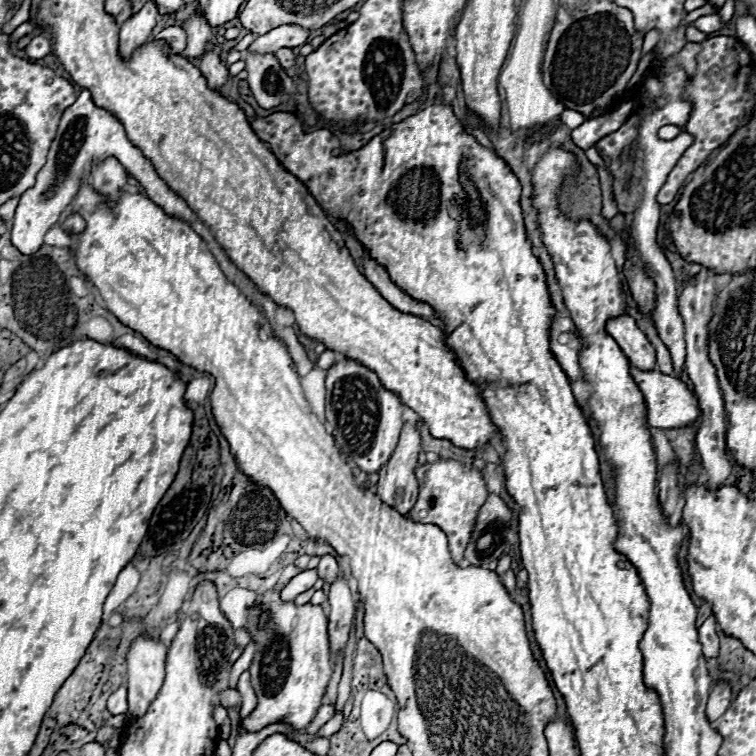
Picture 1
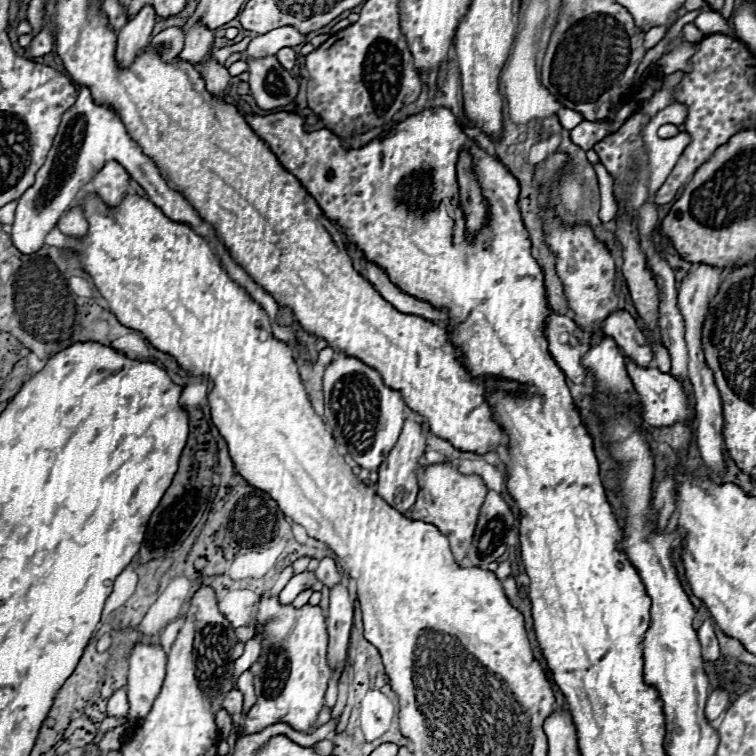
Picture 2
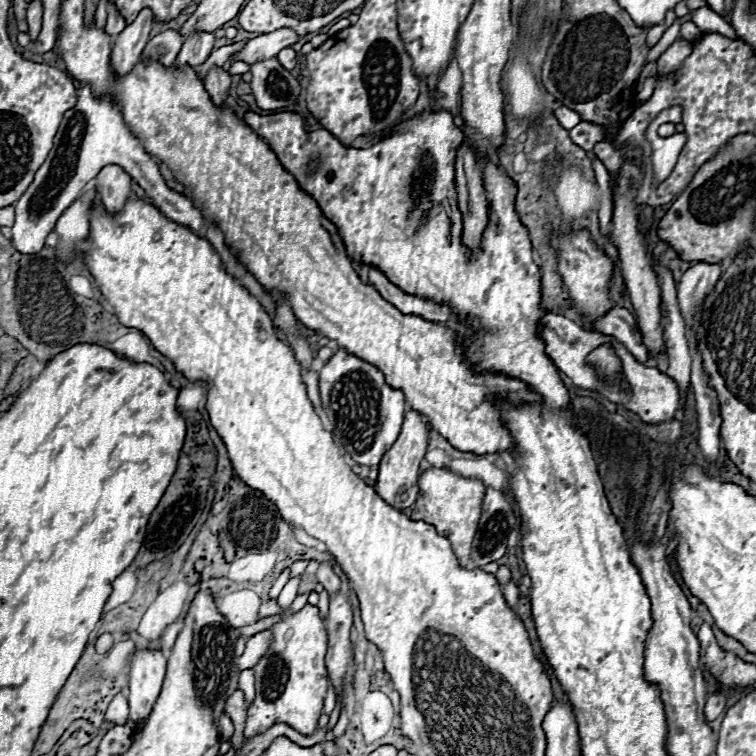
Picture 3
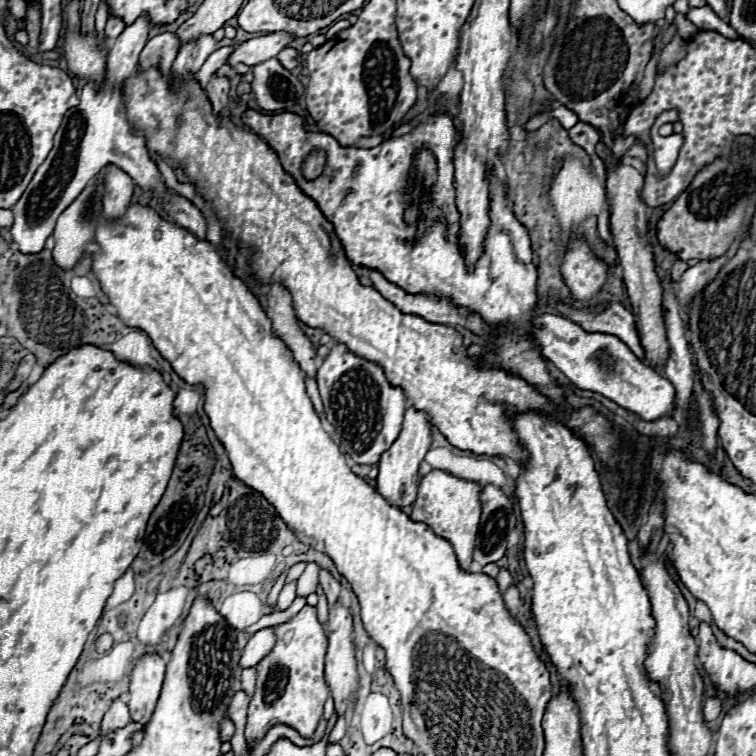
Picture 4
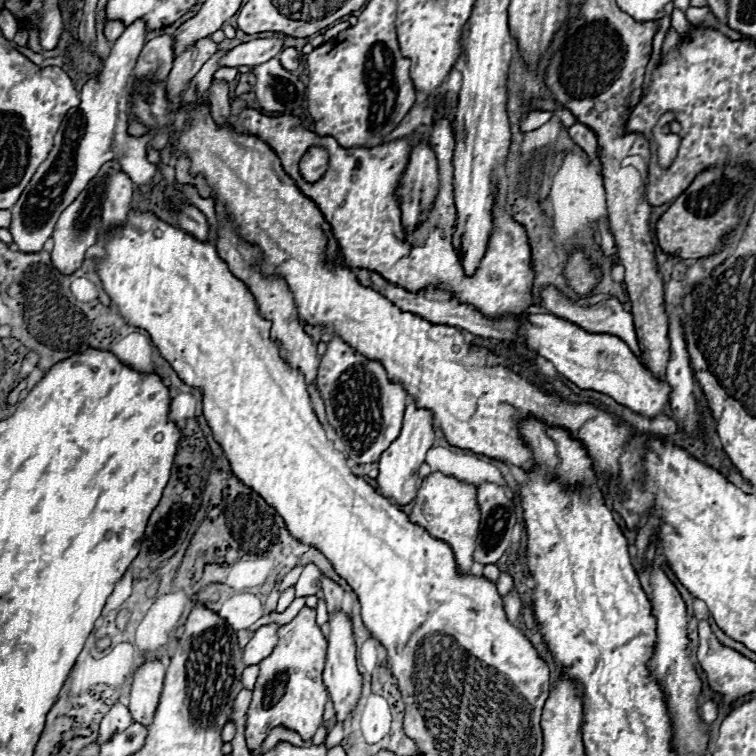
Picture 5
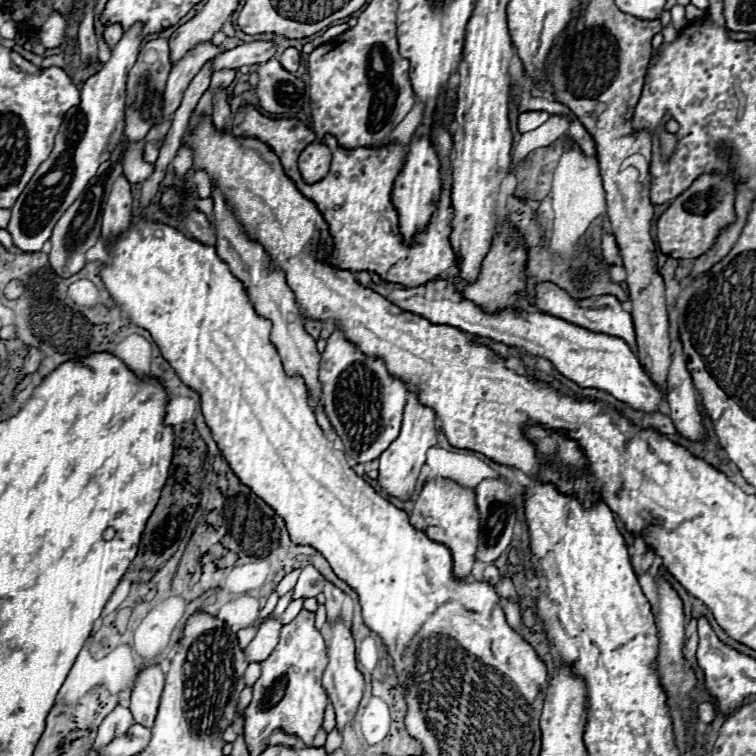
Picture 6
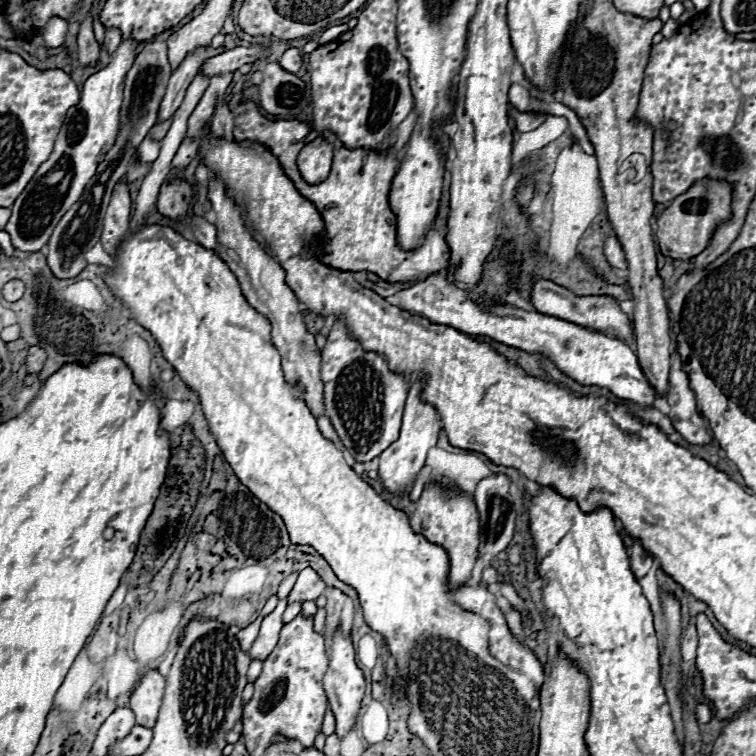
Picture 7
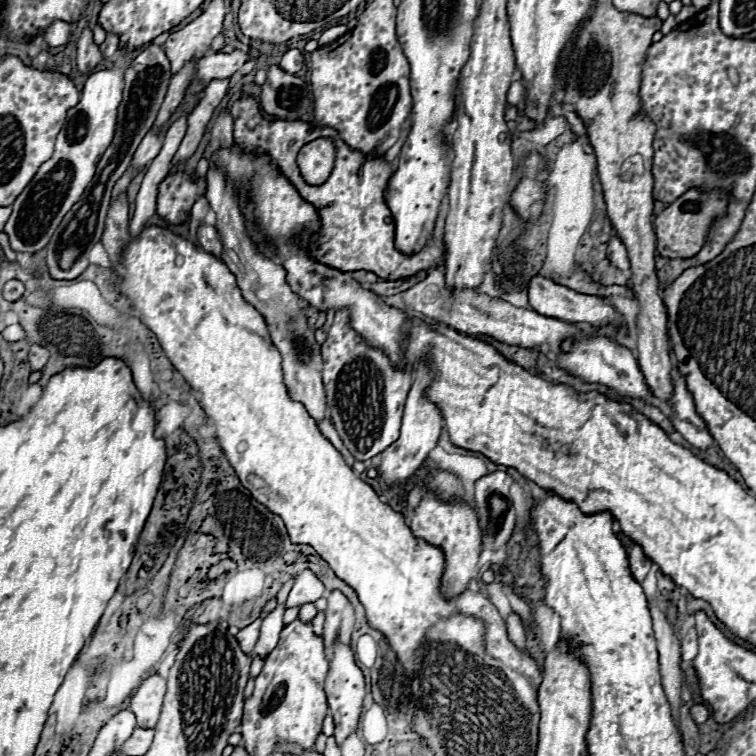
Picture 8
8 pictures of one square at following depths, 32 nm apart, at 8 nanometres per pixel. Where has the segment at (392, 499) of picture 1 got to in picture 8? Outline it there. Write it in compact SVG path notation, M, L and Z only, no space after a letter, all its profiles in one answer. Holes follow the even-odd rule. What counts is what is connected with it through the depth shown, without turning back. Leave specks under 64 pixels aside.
M420 362L420 366L414 372L412 390L410 390L408 400L406 400L400 438L382 452L380 474L384 476L384 480L390 488L398 488L402 482L406 482L420 468L420 464L426 460L428 452L436 446L436 442L440 438L440 432L442 432L442 426L444 426L444 416L442 416L440 408L434 402L430 402L428 396L426 396L426 390L434 382L434 378L436 378L434 370L430 366L426 366L424 362Z

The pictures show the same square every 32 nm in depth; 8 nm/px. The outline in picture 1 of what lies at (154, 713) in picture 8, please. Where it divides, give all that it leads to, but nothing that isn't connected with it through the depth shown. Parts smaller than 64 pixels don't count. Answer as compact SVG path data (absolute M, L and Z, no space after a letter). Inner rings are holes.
M138 636L128 652L128 716L140 718L148 712L152 700L164 682L166 648L160 640Z

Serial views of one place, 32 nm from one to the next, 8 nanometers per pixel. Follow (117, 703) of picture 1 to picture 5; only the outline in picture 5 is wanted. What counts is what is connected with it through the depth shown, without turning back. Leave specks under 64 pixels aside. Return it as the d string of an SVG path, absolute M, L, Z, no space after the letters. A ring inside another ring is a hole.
M114 704L114 708L104 716L102 724L100 724L100 732L98 732L98 740L96 744L104 744L108 742L116 732L124 732L130 724L132 724L132 716L130 710L124 704Z

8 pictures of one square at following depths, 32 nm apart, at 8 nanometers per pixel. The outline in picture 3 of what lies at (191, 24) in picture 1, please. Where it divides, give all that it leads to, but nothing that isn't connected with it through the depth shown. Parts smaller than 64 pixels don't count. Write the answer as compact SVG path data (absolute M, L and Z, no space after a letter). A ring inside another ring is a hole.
M196 32L196 36L188 36L188 40L184 40L182 50L178 52L174 66L176 68L190 66L192 70L198 70L214 50L214 42L216 38L210 32Z

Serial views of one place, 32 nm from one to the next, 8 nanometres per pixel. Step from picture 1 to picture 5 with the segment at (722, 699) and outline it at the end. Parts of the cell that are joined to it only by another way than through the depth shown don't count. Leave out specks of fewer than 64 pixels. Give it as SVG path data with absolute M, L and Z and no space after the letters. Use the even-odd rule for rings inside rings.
M710 700L710 702L704 702L704 704L700 706L700 716L702 716L702 722L706 722L706 724L714 722L716 714L718 714L718 702Z

